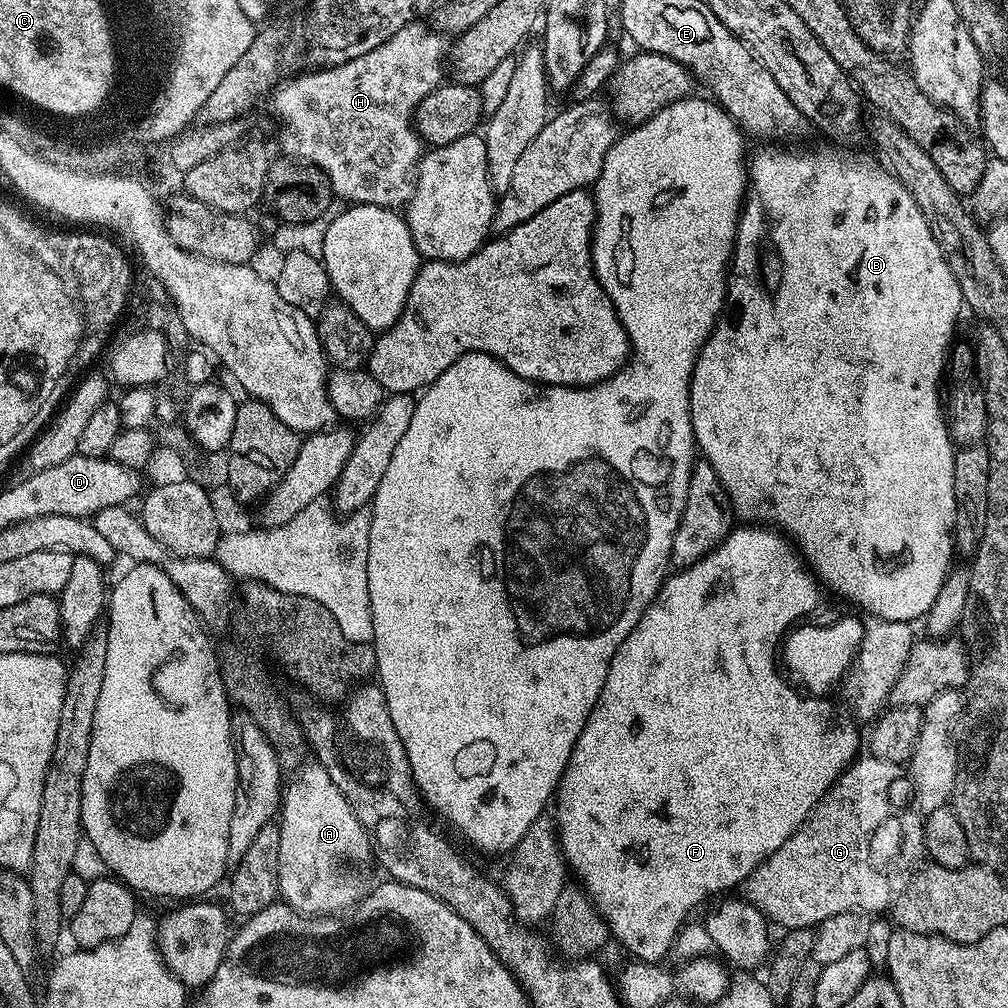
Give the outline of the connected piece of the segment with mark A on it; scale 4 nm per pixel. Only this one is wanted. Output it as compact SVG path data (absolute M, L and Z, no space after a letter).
M320 763L304 764L292 781L282 788L278 809L280 841L278 842L278 896L288 907L309 918L323 918L347 913L363 901L370 891L374 857L367 830L355 817L350 802L330 780Z

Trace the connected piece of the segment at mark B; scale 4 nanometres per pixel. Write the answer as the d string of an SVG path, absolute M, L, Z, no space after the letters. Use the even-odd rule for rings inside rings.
M760 146L756 153L751 153L747 161L748 190L744 194L744 203L740 209L740 221L736 227L736 245L732 247L730 275L726 280L726 303L720 313L714 330L708 335L708 341L696 359L690 382L690 414L692 429L699 455L707 463L714 466L714 474L718 474L718 482L726 490L732 503L732 511L744 522L767 522L777 529L783 530L792 541L797 552L806 561L811 573L825 589L828 588L836 596L865 608L868 616L877 616L879 620L902 620L916 622L916 619L927 617L930 606L934 606L934 598L938 598L938 590L942 590L942 582L948 577L954 561L954 537L952 528L956 525L956 499L954 498L954 458L956 452L951 438L948 436L948 425L944 423L942 411L942 373L946 368L946 357L953 343L952 331L956 328L956 319L960 316L960 308L964 304L958 282L950 272L946 259L938 242L934 242L934 234L930 234L930 226L926 226L926 218L922 218L922 210L918 210L918 202L898 182L887 167L881 166L875 159L863 160L855 156L848 146L832 146L836 148L820 148L817 152L783 152L780 146Z

